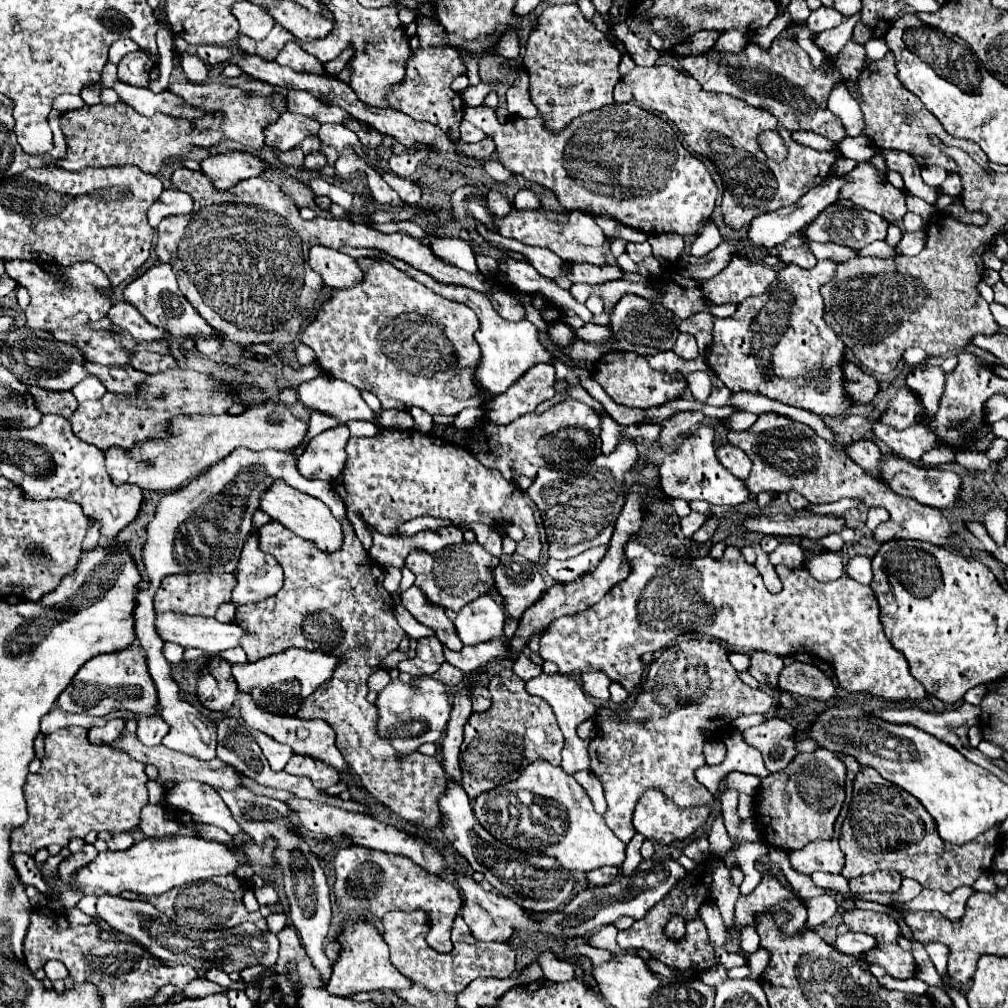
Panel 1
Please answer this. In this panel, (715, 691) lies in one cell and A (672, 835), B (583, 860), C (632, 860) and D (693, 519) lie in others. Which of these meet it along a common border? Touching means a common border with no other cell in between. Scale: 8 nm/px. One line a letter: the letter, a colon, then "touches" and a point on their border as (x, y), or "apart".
A: touches (668, 798)
B: touches (612, 831)
C: touches (632, 837)
D: apart

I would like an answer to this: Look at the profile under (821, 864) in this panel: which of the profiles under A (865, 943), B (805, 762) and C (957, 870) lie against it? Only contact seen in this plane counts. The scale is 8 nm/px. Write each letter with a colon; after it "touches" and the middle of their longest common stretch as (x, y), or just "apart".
A: apart
B: touches (810, 842)
C: touches (843, 853)

